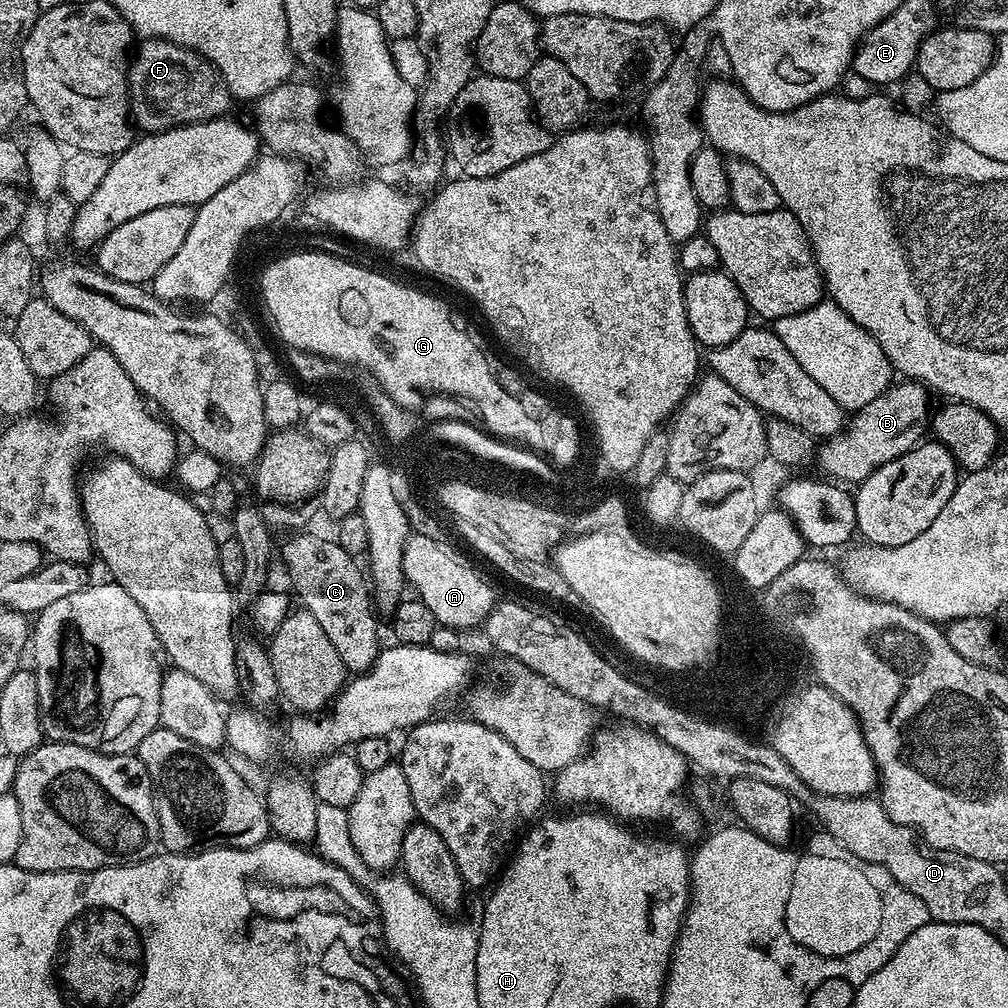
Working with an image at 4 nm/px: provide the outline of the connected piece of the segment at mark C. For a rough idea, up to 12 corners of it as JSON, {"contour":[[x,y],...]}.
{"contour":[[312,530],[279,545],[291,591],[345,669],[382,647],[357,557]]}

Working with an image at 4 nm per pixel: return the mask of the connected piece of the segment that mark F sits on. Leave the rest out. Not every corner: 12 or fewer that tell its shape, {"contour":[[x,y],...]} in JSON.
{"contour":[[148,38],[128,66],[137,129],[216,120],[234,97],[207,58]]}

